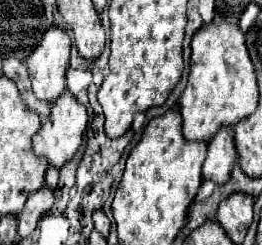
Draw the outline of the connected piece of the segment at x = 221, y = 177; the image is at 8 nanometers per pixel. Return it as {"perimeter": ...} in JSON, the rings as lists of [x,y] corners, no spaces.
{"perimeter":[[[220,129],[214,135],[214,141],[208,145],[208,155],[202,167],[202,177],[206,181],[214,181],[216,185],[224,185],[230,179],[230,173],[236,165],[236,147],[228,129]]]}

